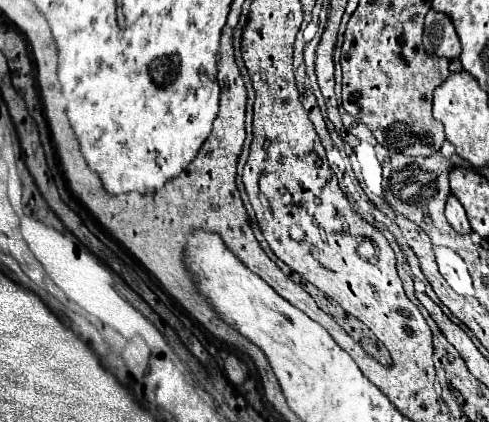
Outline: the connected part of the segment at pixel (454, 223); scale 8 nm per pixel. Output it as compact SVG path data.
M453 195L447 199L445 217L447 217L449 225L451 225L457 233L471 233L471 225L469 225L469 221L467 221L465 209L463 209L463 205L457 201L457 197L453 197Z

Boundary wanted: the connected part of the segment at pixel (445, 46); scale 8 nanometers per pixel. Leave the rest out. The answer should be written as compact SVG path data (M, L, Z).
M433 11L425 15L423 47L425 47L425 53L431 53L435 57L445 57L449 61L459 57L461 43L449 17L445 17L443 13L433 13Z

